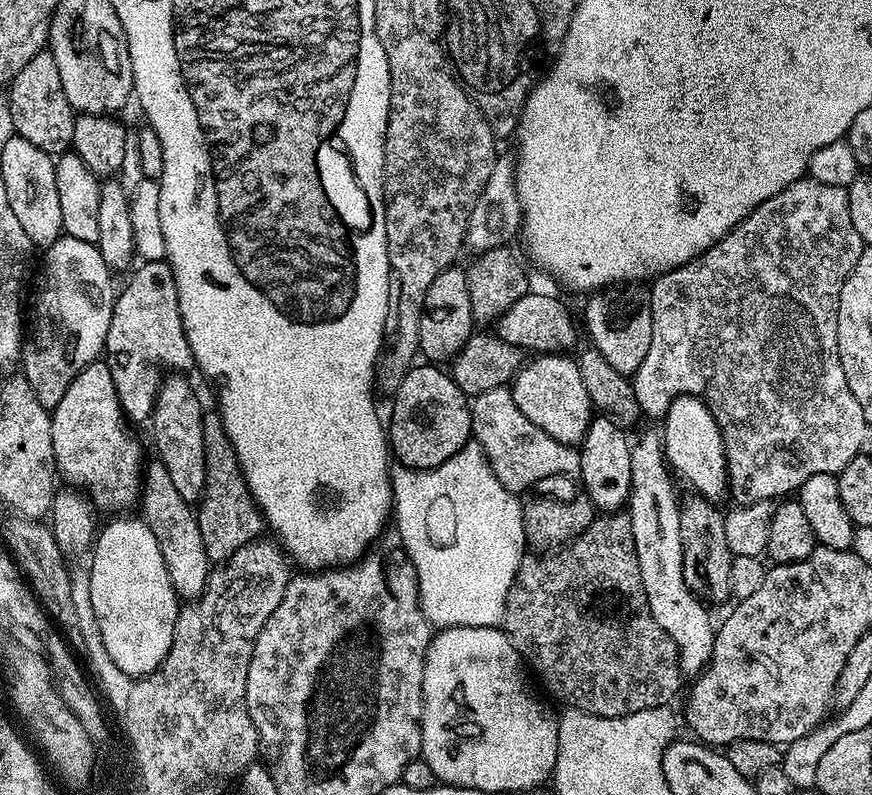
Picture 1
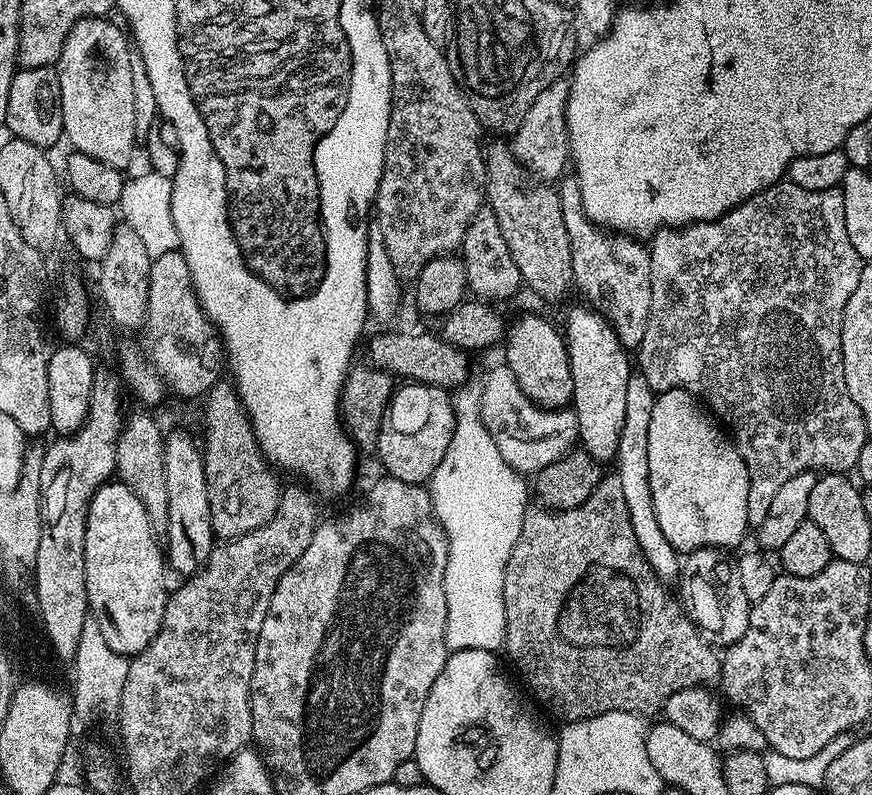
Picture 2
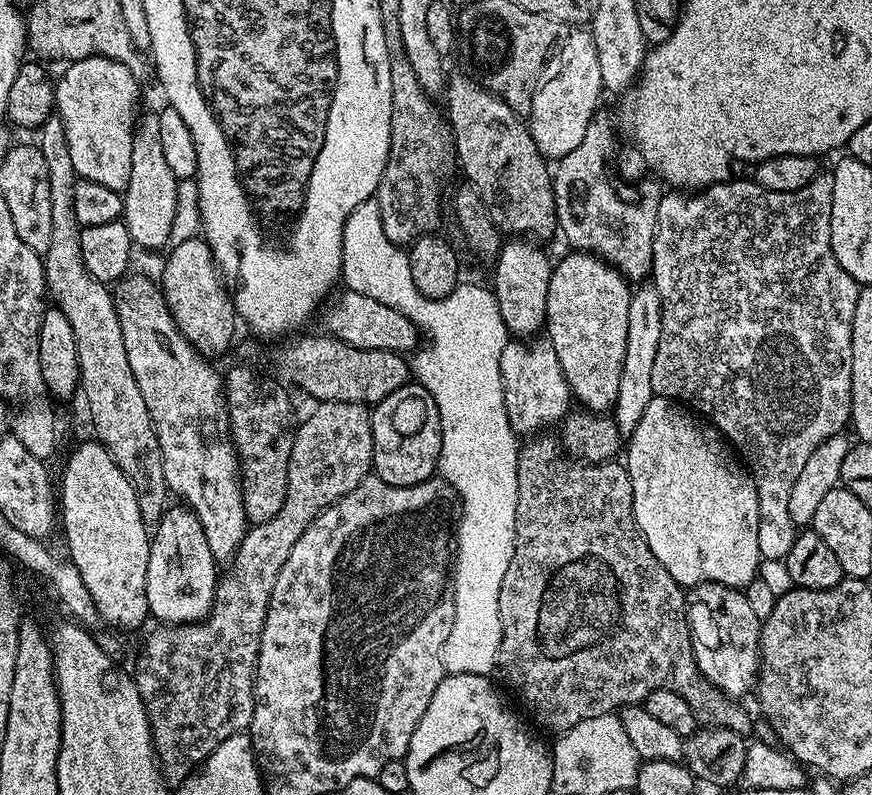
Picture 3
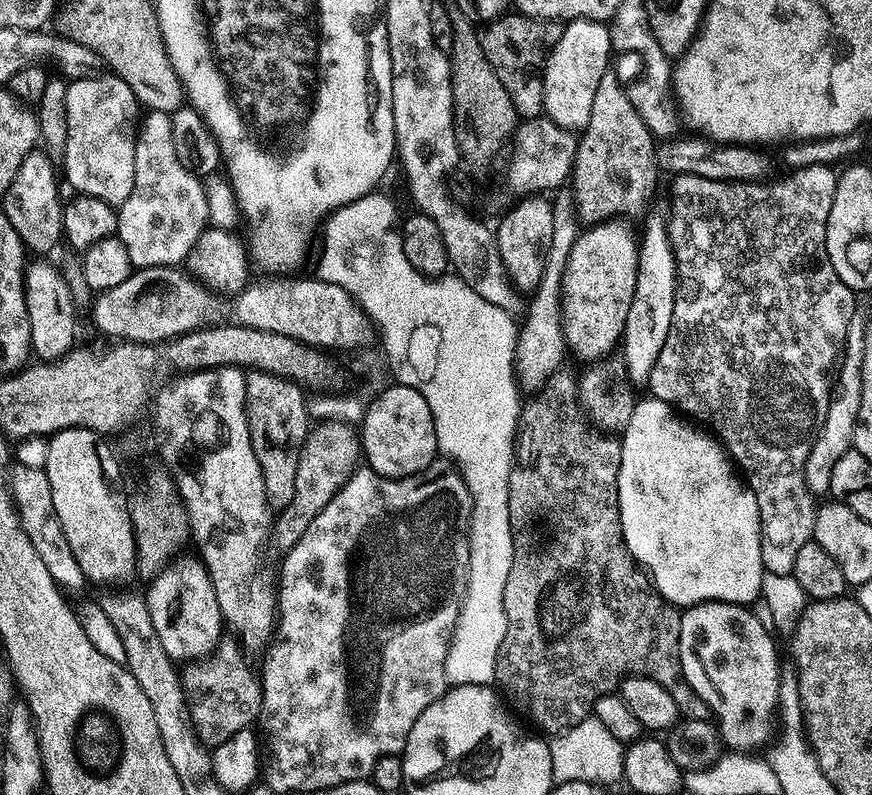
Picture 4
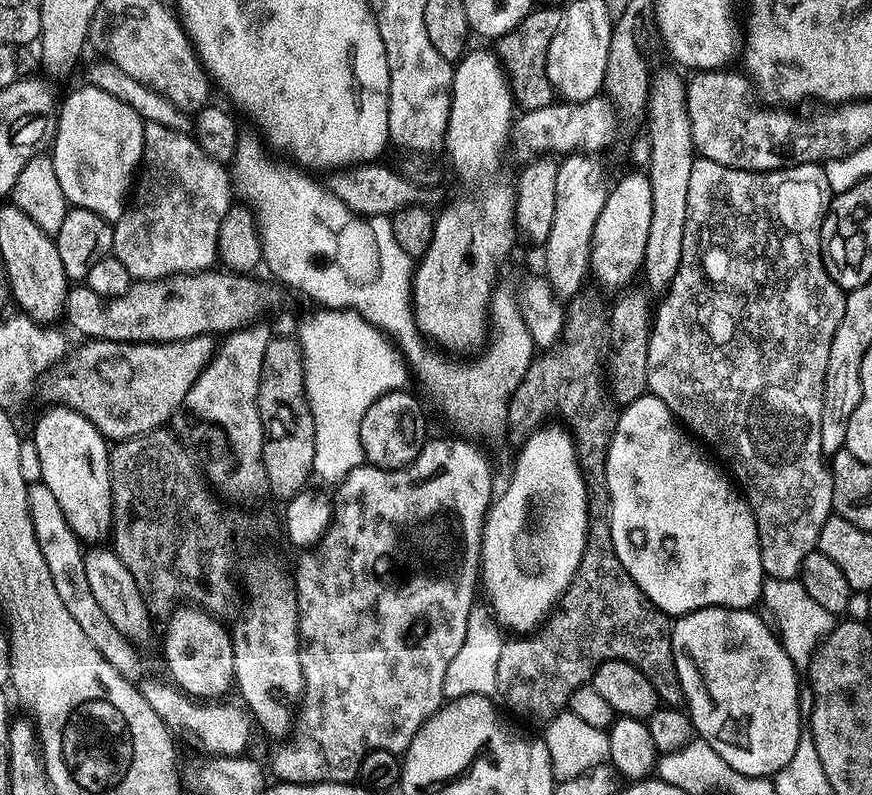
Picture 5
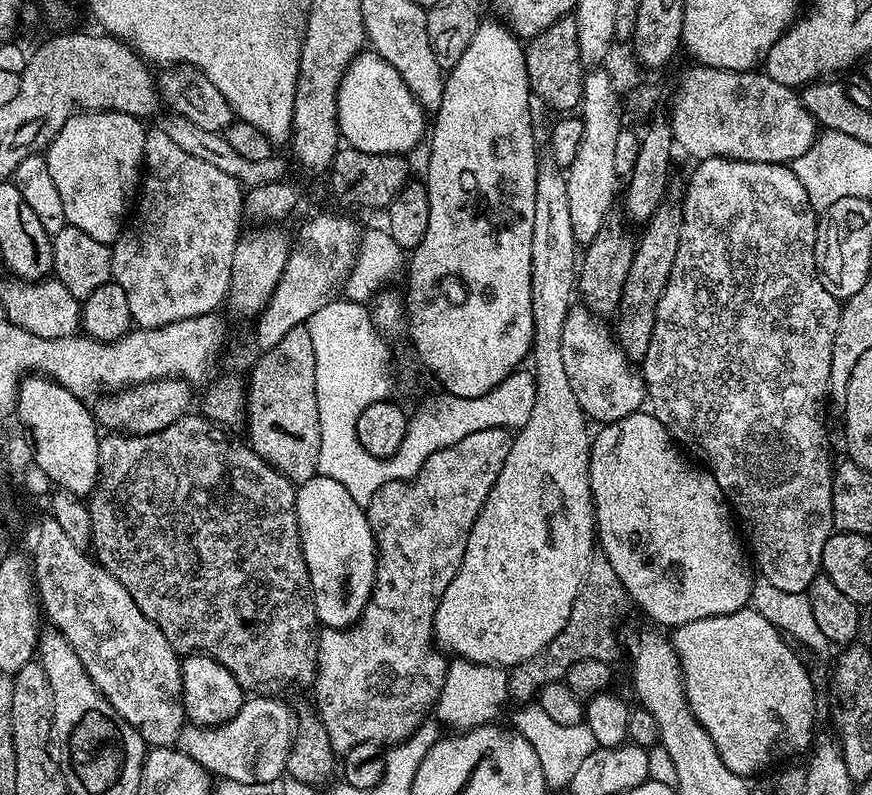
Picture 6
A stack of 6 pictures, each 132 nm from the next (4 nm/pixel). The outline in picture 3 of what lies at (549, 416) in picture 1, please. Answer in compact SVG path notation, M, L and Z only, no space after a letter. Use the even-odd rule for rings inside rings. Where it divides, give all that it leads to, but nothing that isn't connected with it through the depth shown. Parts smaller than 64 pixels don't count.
M508 238L503 241L500 251L496 253L494 265L496 273L492 276L490 291L496 297L502 322L509 333L528 338L545 327L546 294L550 290L550 274L553 261L539 248L539 243L528 238Z

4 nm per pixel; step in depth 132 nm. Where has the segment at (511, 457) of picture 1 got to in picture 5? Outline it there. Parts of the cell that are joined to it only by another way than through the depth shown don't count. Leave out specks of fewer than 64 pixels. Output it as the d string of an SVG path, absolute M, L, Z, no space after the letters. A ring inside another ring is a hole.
M574 152L565 155L558 163L558 179L554 189L554 226L550 226L548 239L543 241L544 268L548 285L560 298L571 298L585 287L584 279L589 279L592 263L592 239L594 226L598 223L598 214L606 206L610 180L604 177L604 168L595 155L586 152Z

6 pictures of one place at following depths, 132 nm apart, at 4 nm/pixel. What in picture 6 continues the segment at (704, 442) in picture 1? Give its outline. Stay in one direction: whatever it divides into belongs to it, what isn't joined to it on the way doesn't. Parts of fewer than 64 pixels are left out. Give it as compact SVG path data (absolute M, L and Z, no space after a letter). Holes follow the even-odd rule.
M641 410L635 412L618 422L603 425L599 431L600 433L597 436L595 433L592 440L592 457L588 463L588 477L590 478L590 486L592 487L592 503L596 518L598 544L599 547L600 544L604 547L601 548L602 554L610 562L610 566L614 566L618 578L624 584L629 597L634 601L635 607L637 604L650 619L657 620L660 624L669 624L669 626L694 622L702 618L710 618L711 616L730 614L731 612L739 612L752 599L754 572L750 567L749 557L742 547L741 537L734 527L734 516L730 511L730 505L724 495L724 491L720 489L718 482L712 477L712 473L703 467L697 466L681 451L677 441L674 439L673 433L670 431L669 425L659 415L653 414L651 411Z

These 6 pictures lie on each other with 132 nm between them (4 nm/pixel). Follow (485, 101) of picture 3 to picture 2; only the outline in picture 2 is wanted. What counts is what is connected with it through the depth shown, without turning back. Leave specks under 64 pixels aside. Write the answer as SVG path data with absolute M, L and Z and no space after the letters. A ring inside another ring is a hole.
M504 141L502 142L494 142L492 144L488 144L485 147L485 164L487 166L487 182L485 184L485 201L487 207L489 207L495 214L496 220L498 220L498 228L500 228L502 232L502 236L510 249L512 254L512 258L516 266L518 266L518 270L522 276L522 281L525 284L526 288L530 288L536 295L540 296L542 299L548 302L558 302L560 301L568 292L571 291L573 287L573 262L570 260L570 244L569 244L569 235L566 234L566 226L562 217L562 208L560 202L559 193L552 187L552 189L546 186L536 186L534 183L530 182L526 175L527 171L523 168L523 165L520 163L518 159L512 154L511 147Z

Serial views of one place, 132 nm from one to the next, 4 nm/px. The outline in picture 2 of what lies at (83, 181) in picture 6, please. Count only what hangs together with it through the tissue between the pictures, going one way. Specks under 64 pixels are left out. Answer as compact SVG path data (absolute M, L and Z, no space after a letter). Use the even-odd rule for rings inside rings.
M91 16L79 20L70 30L62 46L58 71L62 94L63 139L69 140L75 151L90 154L90 158L98 158L98 162L106 162L110 166L124 170L131 162L136 148L138 152L134 126L134 82L130 82L130 54L133 49L130 47L125 29L123 27L120 29L110 21L111 19L103 16Z

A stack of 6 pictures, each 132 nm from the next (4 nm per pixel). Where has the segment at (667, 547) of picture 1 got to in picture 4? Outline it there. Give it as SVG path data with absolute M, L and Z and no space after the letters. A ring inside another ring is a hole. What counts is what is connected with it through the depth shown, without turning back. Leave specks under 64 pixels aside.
M660 208L650 212L643 217L644 233L641 231L638 236L638 282L634 286L634 302L630 302L630 314L626 314L622 337L622 355L626 370L636 386L647 385L650 370L654 370L654 362L658 362L658 354L662 354L666 334L670 334L670 322L674 318L676 301L676 259L668 233L669 213Z

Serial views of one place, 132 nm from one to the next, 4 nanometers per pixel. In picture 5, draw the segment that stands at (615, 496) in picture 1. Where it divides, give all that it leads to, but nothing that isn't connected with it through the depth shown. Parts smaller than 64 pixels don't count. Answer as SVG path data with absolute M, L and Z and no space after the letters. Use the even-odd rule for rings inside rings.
M628 170L620 181L608 190L606 206L598 214L592 239L592 263L590 272L608 288L623 289L641 275L646 254L646 237L650 235L650 213L654 207L654 194L650 194L650 178L647 171Z

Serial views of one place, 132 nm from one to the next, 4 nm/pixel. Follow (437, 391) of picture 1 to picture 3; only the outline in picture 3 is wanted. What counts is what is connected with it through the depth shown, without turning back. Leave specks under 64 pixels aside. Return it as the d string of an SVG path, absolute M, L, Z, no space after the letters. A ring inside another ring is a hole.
M409 382L403 388L394 390L379 404L371 409L372 437L374 454L372 455L372 472L390 486L414 486L423 480L431 480L437 475L440 467L442 450L442 422L438 418L438 406L430 398L427 390L415 382Z

